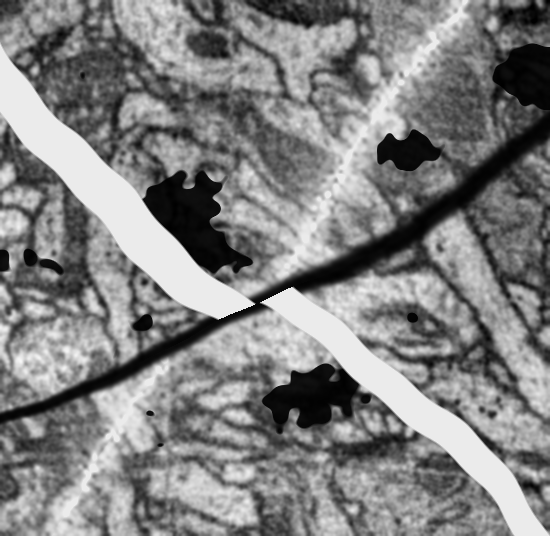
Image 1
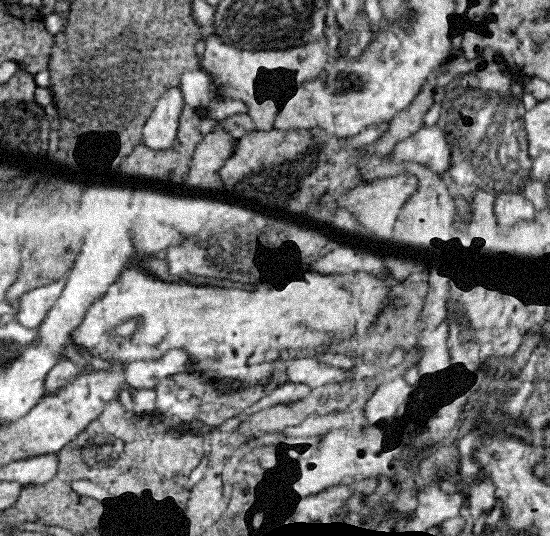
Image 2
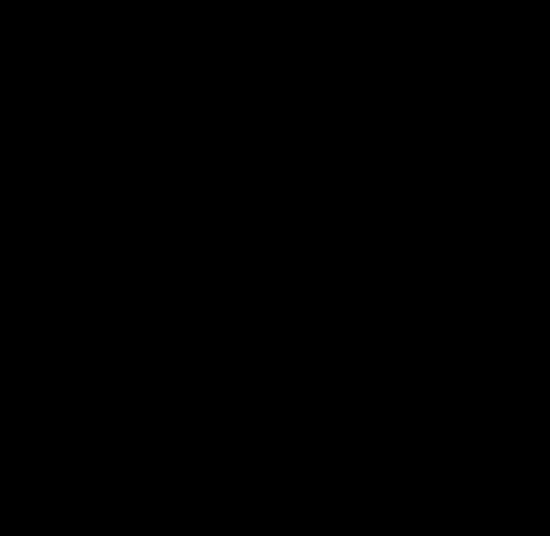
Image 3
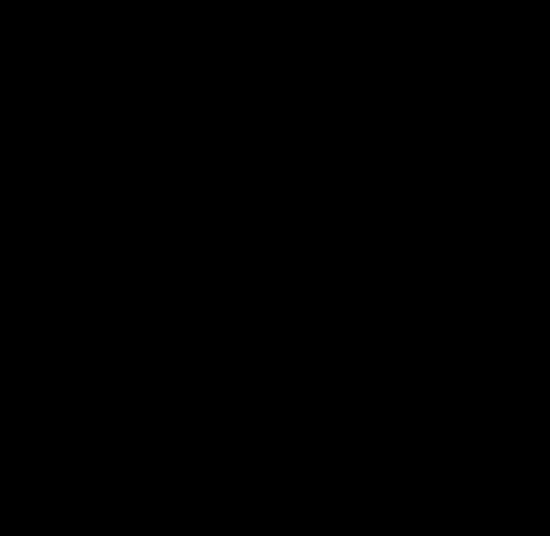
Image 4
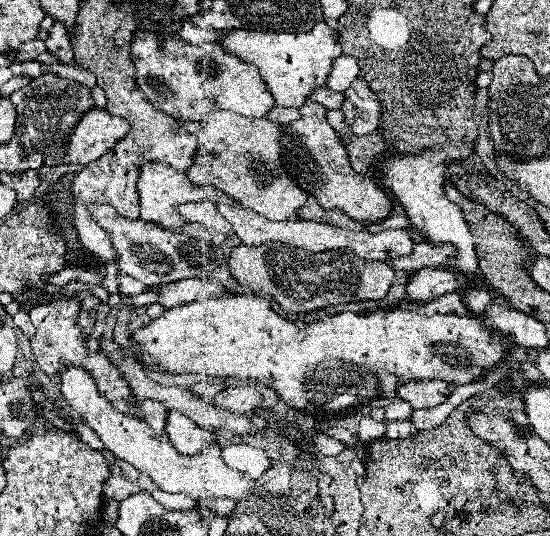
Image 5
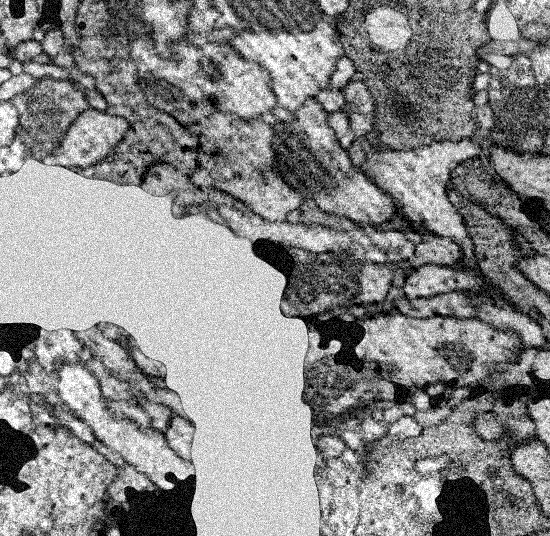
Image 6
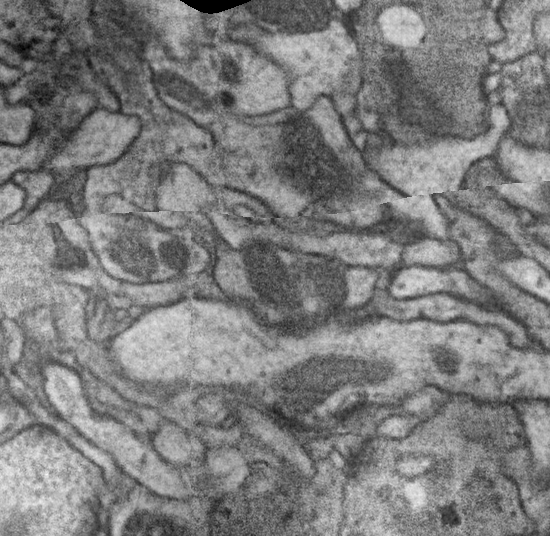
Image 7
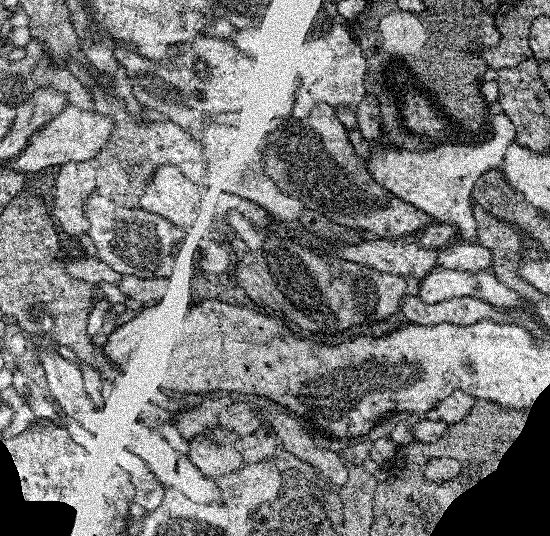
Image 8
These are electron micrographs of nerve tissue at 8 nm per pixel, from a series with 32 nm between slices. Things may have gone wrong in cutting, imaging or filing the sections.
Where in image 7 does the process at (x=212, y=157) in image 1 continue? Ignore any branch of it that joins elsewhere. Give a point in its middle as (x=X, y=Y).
(x=183, y=194)

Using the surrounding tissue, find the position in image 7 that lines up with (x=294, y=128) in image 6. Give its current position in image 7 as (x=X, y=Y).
(x=308, y=126)

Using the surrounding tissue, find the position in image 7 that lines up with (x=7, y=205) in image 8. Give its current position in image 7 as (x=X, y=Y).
(x=35, y=208)

